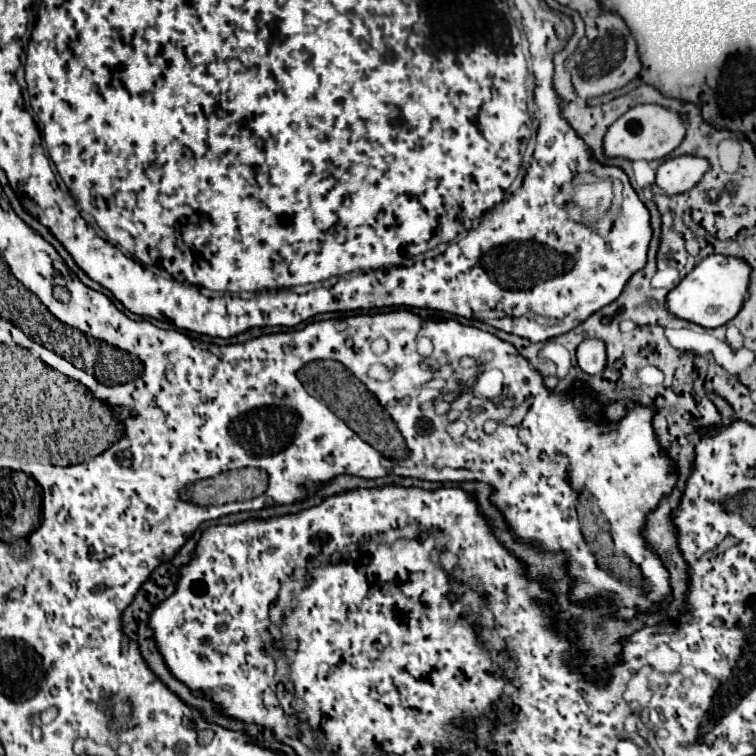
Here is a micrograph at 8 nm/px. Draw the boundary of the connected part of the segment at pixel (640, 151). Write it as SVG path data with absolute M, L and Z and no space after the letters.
M639 104L627 110L605 134L605 154L627 160L659 160L671 154L685 138L687 122L673 110L659 104Z

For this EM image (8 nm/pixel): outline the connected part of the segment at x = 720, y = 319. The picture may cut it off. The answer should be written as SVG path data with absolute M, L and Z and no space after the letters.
M711 254L703 258L667 296L667 308L689 322L703 328L719 328L733 320L743 308L743 300L751 282L751 266L737 256Z

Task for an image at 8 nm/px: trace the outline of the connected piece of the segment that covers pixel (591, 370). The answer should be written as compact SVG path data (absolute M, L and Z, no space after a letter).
M585 338L577 348L579 366L587 374L599 374L605 368L605 342L599 338Z

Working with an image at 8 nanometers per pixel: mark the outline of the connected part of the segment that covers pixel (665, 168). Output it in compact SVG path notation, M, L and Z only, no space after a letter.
M685 154L685 156L669 158L657 168L655 184L661 186L663 192L669 196L681 194L681 192L691 190L709 168L711 168L709 160L701 156Z

